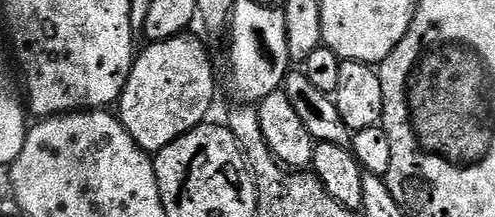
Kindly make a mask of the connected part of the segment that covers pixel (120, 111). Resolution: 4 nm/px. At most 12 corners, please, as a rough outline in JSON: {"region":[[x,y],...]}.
{"region":[[190,35],[137,53],[116,115],[151,154],[203,123],[214,64]]}

